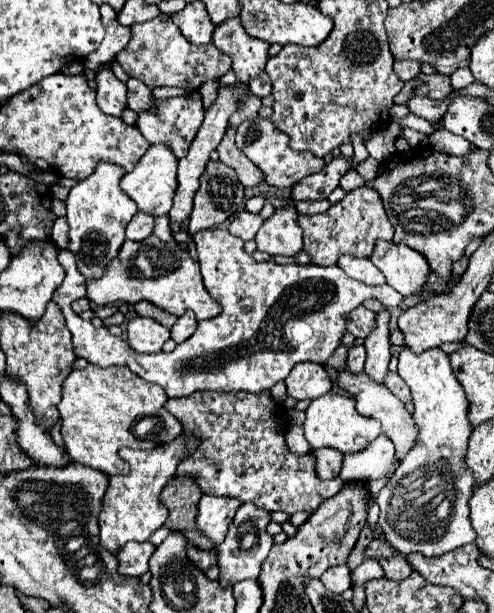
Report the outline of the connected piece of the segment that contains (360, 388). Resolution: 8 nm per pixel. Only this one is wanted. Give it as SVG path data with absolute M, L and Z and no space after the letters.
M343 366L337 374L337 384L339 388L343 388L345 392L351 392L353 400L355 400L355 408L359 414L363 416L371 416L371 418L377 418L381 422L381 428L383 432L391 438L391 442L395 444L395 450L397 450L397 458L403 460L403 456L407 454L407 448L411 448L411 444L415 442L415 422L411 418L411 414L405 410L403 402L393 394L389 392L389 388L383 384L383 382L375 382L371 380L365 372L359 372L359 374L353 374L347 366Z

